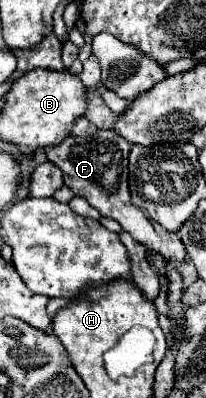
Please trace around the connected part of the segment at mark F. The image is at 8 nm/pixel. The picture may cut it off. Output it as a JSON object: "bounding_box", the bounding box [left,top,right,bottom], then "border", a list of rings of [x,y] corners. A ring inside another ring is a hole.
{"bounding_box":[46,130,186,262],"border":[[[98,130],[96,132],[96,146],[92,138],[76,138],[68,136],[62,144],[46,148],[46,156],[64,172],[64,184],[74,190],[76,196],[88,200],[90,206],[100,210],[102,216],[110,216],[120,222],[120,226],[132,234],[132,238],[144,244],[148,250],[162,254],[166,260],[182,262],[186,258],[186,250],[182,240],[176,234],[158,234],[146,214],[130,202],[128,192],[128,154],[130,142],[118,136],[114,130]],[[168,236],[168,240],[164,240]]]}

